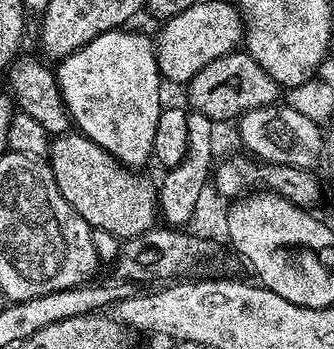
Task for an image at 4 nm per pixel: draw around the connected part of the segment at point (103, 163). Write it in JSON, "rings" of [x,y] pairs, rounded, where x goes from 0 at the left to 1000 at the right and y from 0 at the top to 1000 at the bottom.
{"rings":[[[213,375],[174,384],[150,407],[147,470],[183,559],[195,559],[195,582],[207,582],[207,593],[219,593],[219,605],[231,605],[231,616],[243,616],[243,628],[254,628],[275,659],[326,662],[344,679],[377,685],[467,653],[470,625],[479,619],[467,521],[452,521],[428,490],[362,470],[326,433],[314,433],[246,381]]]}

